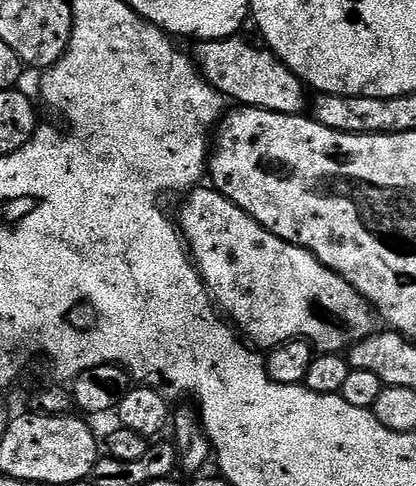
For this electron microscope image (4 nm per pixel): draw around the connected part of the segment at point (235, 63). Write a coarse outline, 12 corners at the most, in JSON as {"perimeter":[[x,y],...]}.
{"perimeter":[[244,36],[200,42],[194,61],[217,95],[304,114],[309,91]]}

